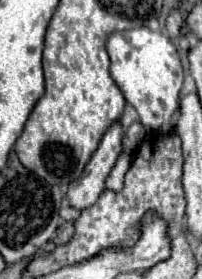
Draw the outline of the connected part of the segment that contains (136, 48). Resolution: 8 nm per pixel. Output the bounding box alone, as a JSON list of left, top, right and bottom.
[106,28,184,132]

